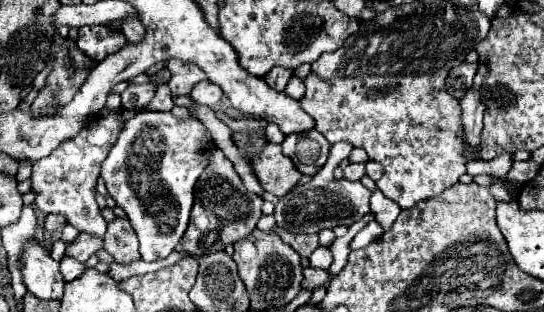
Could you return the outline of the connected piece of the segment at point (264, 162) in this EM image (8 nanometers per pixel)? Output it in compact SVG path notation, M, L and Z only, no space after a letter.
M266 144L260 156L250 160L262 188L270 194L276 194L278 198L290 192L294 188L302 174L298 168L282 154L282 148L278 144Z

